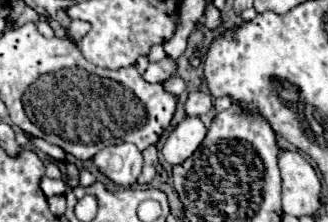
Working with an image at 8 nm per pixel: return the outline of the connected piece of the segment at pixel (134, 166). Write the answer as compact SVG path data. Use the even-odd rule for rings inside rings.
M113 144L93 156L93 164L99 168L103 176L107 176L113 184L129 188L137 184L141 174L143 156L133 144Z

